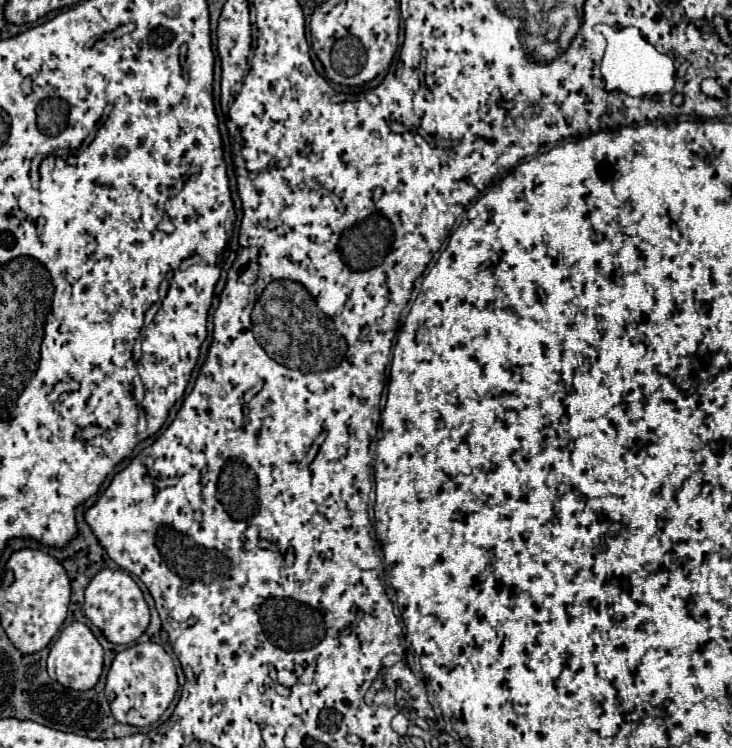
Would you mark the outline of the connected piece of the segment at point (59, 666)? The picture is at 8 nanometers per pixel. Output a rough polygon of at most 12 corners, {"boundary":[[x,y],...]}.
{"boundary":[[80,621],[48,655],[48,675],[64,687],[92,689],[104,649]]}

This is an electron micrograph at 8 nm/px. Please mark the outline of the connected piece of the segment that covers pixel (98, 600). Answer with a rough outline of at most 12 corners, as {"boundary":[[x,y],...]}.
{"boundary":[[102,569],[86,617],[116,645],[136,641],[150,611],[136,581]]}

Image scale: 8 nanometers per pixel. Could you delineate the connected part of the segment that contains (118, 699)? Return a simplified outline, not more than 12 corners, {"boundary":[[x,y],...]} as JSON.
{"boundary":[[162,645],[114,657],[106,697],[120,723],[146,727],[168,709],[178,679]]}

